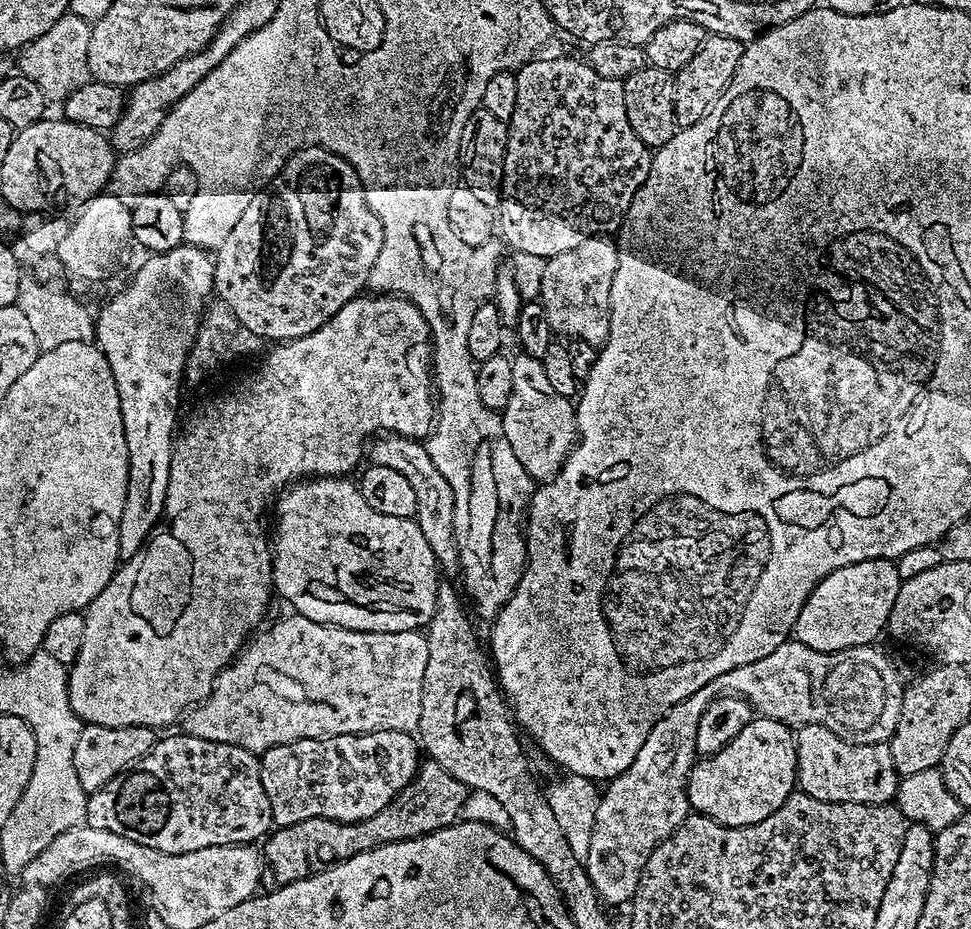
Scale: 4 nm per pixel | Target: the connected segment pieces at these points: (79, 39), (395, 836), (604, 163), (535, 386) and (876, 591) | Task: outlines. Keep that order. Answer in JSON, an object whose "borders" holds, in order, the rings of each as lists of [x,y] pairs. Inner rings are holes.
{"borders":[[[[72,11],[65,12],[58,18],[58,22],[54,22],[54,26],[50,26],[50,30],[46,30],[46,34],[34,38],[19,49],[19,75],[35,82],[38,90],[42,90],[45,101],[64,101],[70,93],[78,90],[78,86],[86,86],[89,82],[88,55],[91,33],[91,23],[84,21]]],[[[424,762],[417,770],[415,778],[386,807],[370,818],[353,824],[340,824],[326,818],[310,818],[294,826],[276,828],[267,837],[262,848],[267,871],[268,868],[272,871],[273,885],[284,888],[287,884],[316,876],[363,852],[450,828],[461,819],[469,791],[462,782],[450,778],[446,770],[431,762]]],[[[560,56],[557,60],[540,60],[533,58],[527,64],[523,64],[516,72],[518,82],[518,99],[514,106],[514,114],[507,121],[502,118],[494,118],[484,107],[477,108],[474,114],[466,122],[462,130],[462,142],[460,143],[460,162],[462,165],[462,184],[469,188],[485,206],[498,209],[498,232],[504,240],[516,252],[524,252],[525,257],[539,256],[547,258],[566,254],[566,250],[574,250],[574,246],[582,246],[591,236],[611,237],[619,233],[624,225],[626,214],[630,210],[630,202],[638,194],[638,190],[646,182],[646,178],[652,169],[653,153],[644,145],[641,138],[634,134],[630,121],[626,116],[626,105],[623,101],[624,85],[621,81],[602,78],[592,69],[588,63],[576,60],[567,60]]],[[[523,354],[517,357],[512,360],[514,387],[510,390],[510,402],[506,402],[502,413],[506,442],[533,481],[547,482],[559,474],[561,464],[578,439],[576,409],[569,397],[550,390],[541,361]]],[[[867,560],[842,566],[831,572],[826,578],[816,583],[816,588],[809,594],[807,602],[796,619],[795,639],[806,646],[823,652],[837,652],[854,646],[872,644],[887,629],[890,610],[894,610],[894,598],[898,598],[901,578],[895,563],[890,560]]]]}

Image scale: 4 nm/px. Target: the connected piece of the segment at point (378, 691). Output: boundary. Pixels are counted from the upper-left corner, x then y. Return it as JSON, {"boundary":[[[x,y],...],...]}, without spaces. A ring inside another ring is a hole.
{"boundary":[[[288,614],[285,620],[272,624],[268,629],[257,631],[247,641],[246,647],[238,653],[231,664],[226,665],[216,679],[216,686],[211,696],[203,704],[191,709],[183,717],[183,731],[189,736],[197,736],[210,742],[229,744],[262,754],[274,746],[294,744],[298,740],[324,742],[329,738],[342,736],[361,736],[363,732],[381,732],[381,730],[398,730],[415,733],[418,726],[418,714],[422,714],[422,674],[426,674],[427,635],[423,631],[415,632],[359,632],[349,628],[335,628],[332,624],[319,624],[305,616]]]}

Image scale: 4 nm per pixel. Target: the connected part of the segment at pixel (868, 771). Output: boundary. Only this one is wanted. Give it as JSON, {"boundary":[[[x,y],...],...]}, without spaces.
{"boundary":[[[802,724],[795,729],[796,783],[799,791],[818,798],[818,802],[858,802],[859,804],[890,804],[895,801],[901,777],[896,773],[890,746],[856,744],[844,740],[826,726]]]}

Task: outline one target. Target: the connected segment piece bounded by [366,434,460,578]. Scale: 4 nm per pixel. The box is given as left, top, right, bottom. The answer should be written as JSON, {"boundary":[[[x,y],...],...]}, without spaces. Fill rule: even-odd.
{"boundary":[[[395,434],[385,435],[371,441],[366,452],[367,459],[378,466],[390,466],[390,470],[398,470],[398,474],[410,482],[414,489],[414,495],[418,498],[418,510],[415,521],[422,530],[426,542],[430,542],[430,550],[434,550],[439,571],[444,572],[445,577],[455,577],[460,571],[460,555],[456,550],[456,531],[454,530],[454,492],[450,490],[450,484],[430,462],[430,454],[427,447],[417,440],[410,440],[407,436]],[[384,439],[384,440],[380,440]]]}

